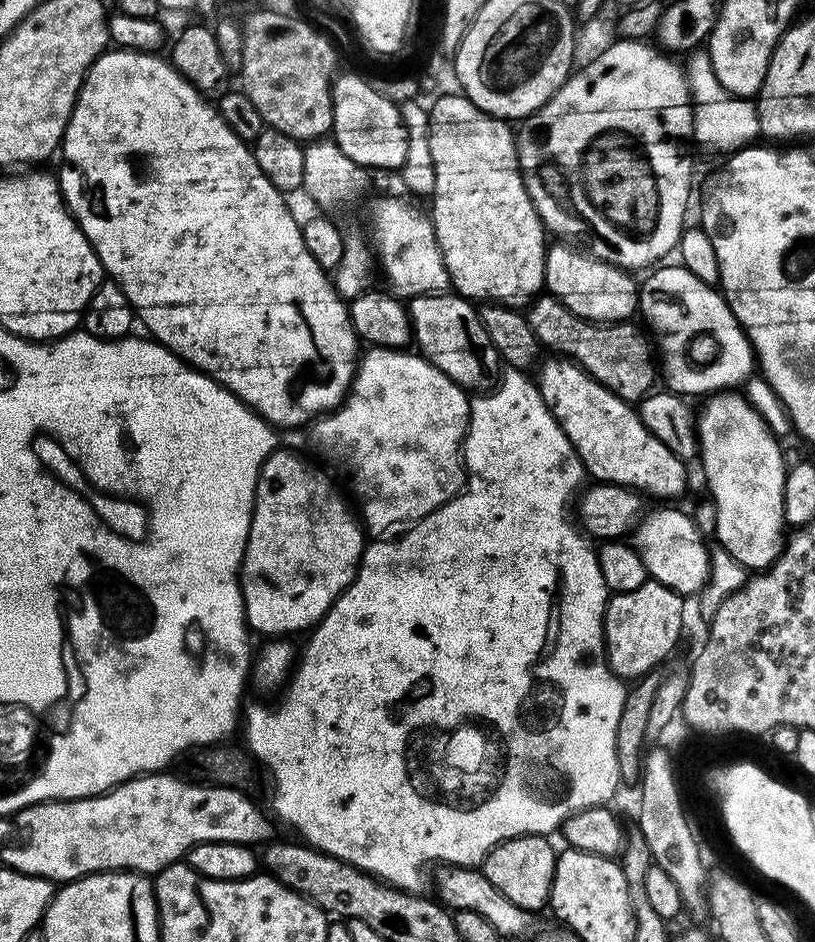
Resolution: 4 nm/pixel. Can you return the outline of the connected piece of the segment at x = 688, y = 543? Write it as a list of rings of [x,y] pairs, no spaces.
[[[660,508],[657,512],[650,512],[641,519],[634,532],[634,544],[649,577],[681,594],[699,593],[709,577],[710,548],[704,545],[705,537],[697,528],[695,519],[676,508]]]

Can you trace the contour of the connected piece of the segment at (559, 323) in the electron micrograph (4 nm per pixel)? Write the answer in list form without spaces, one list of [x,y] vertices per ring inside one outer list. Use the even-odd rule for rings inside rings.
[[[551,294],[539,295],[531,303],[529,310],[526,321],[545,349],[548,347],[556,351],[553,353],[572,359],[595,380],[617,393],[623,400],[631,404],[637,403],[653,389],[656,364],[652,344],[649,337],[646,334],[645,337],[639,328],[634,326],[635,323],[603,325],[584,320],[574,315]]]

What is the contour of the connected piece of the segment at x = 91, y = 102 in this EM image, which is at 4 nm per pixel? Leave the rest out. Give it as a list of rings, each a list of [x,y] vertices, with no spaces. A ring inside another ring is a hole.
[[[117,47],[113,50],[105,50],[95,62],[92,63],[92,69],[89,70],[84,78],[84,85],[80,88],[80,94],[76,98],[76,104],[72,108],[72,115],[68,117],[68,127],[64,129],[64,138],[62,141],[62,153],[64,152],[64,165],[58,171],[58,183],[60,186],[60,195],[63,196],[65,205],[72,217],[76,219],[77,224],[84,231],[84,236],[92,243],[92,248],[98,254],[98,258],[104,264],[104,271],[115,283],[119,284],[120,289],[126,294],[126,298],[131,302],[132,307],[138,317],[139,323],[145,324],[149,328],[151,339],[157,344],[163,344],[169,348],[175,356],[179,356],[185,364],[191,364],[198,372],[203,372],[205,376],[209,376],[212,380],[216,380],[227,392],[232,392],[244,403],[247,408],[252,409],[260,415],[261,418],[268,421],[273,428],[283,430],[283,428],[296,428],[299,424],[307,425],[309,422],[317,419],[325,412],[331,412],[332,409],[340,407],[344,403],[344,397],[348,395],[348,389],[352,386],[352,379],[356,376],[356,365],[358,360],[358,351],[356,352],[356,342],[358,343],[358,335],[355,329],[349,323],[349,305],[346,303],[343,296],[336,291],[336,285],[330,279],[329,273],[321,268],[320,263],[309,254],[304,245],[304,239],[300,233],[300,220],[297,217],[292,217],[292,212],[288,209],[285,193],[279,192],[264,177],[255,163],[239,164],[236,161],[236,156],[232,151],[236,148],[236,140],[228,133],[229,125],[221,117],[221,113],[215,107],[212,108],[207,104],[205,97],[200,89],[191,84],[189,80],[185,80],[167,59],[162,58],[163,55],[153,54],[151,52],[131,51],[123,47]]]

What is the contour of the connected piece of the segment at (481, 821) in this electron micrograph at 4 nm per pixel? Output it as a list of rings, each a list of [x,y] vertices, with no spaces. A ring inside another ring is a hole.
[[[505,367],[501,371],[500,378],[496,382],[495,388],[477,395],[471,401],[468,410],[468,433],[464,436],[464,447],[462,449],[462,463],[466,473],[466,487],[459,494],[447,500],[441,508],[434,510],[426,518],[422,518],[417,523],[407,529],[405,536],[400,536],[397,540],[392,538],[380,538],[369,543],[364,549],[362,563],[356,573],[356,579],[347,590],[338,597],[332,604],[330,611],[325,614],[323,620],[311,629],[307,637],[308,645],[304,652],[299,653],[294,665],[294,671],[283,689],[280,701],[271,708],[268,704],[252,704],[243,709],[242,712],[242,732],[244,728],[244,740],[247,751],[251,759],[268,767],[268,772],[272,775],[272,780],[276,783],[276,789],[272,792],[272,808],[276,811],[275,819],[281,820],[284,824],[289,824],[297,832],[299,839],[303,843],[313,847],[317,852],[324,852],[327,856],[353,864],[355,868],[360,868],[367,872],[369,876],[383,880],[386,884],[391,884],[393,888],[402,888],[406,892],[417,894],[425,891],[424,883],[428,876],[424,873],[427,864],[440,864],[439,866],[455,866],[458,868],[476,868],[483,865],[485,858],[490,854],[492,848],[496,848],[503,840],[513,840],[519,836],[548,836],[552,831],[563,826],[574,813],[580,812],[583,808],[599,808],[609,803],[608,799],[616,792],[616,787],[622,784],[620,779],[621,757],[616,756],[616,731],[622,728],[620,719],[622,718],[622,702],[626,691],[625,681],[621,680],[611,668],[606,660],[606,645],[604,642],[604,611],[610,599],[610,593],[606,582],[602,578],[602,570],[598,566],[596,557],[597,549],[593,541],[572,520],[568,517],[568,503],[581,491],[586,480],[584,464],[580,461],[576,448],[566,438],[562,426],[552,415],[552,411],[544,405],[544,399],[540,396],[540,389],[535,383],[527,380],[525,373],[519,368]]]

